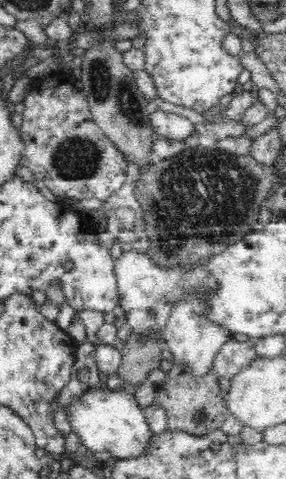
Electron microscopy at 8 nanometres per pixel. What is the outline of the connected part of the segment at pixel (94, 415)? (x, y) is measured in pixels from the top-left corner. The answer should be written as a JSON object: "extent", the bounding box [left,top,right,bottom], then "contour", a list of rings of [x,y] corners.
{"extent":[69,385,155,460],"contour":[[[124,385],[115,391],[111,391],[108,387],[89,388],[77,403],[69,407],[69,414],[71,414],[69,418],[71,418],[72,429],[79,432],[83,445],[96,455],[107,453],[121,460],[147,455],[150,450],[151,439],[154,438],[155,433],[151,430],[147,416],[139,406],[136,396],[129,393]]]}

